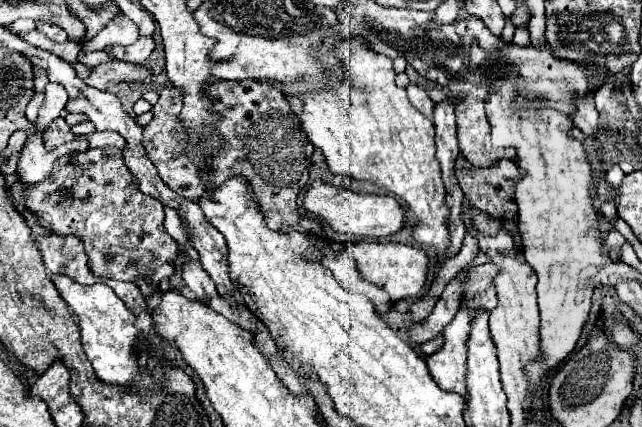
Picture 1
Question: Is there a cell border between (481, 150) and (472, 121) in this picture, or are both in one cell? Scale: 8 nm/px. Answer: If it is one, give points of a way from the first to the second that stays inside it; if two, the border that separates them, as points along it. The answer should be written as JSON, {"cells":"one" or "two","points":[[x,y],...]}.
{"cells":"one","points":[[480,135]]}

